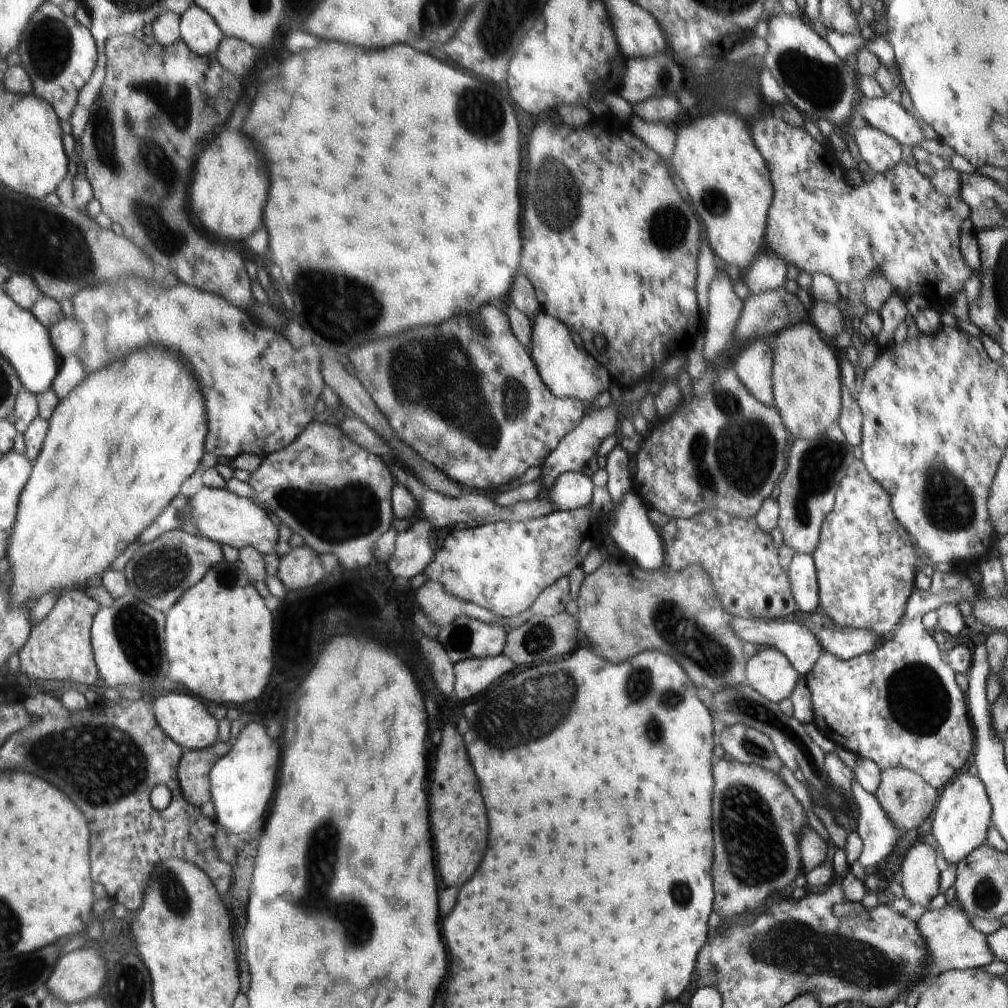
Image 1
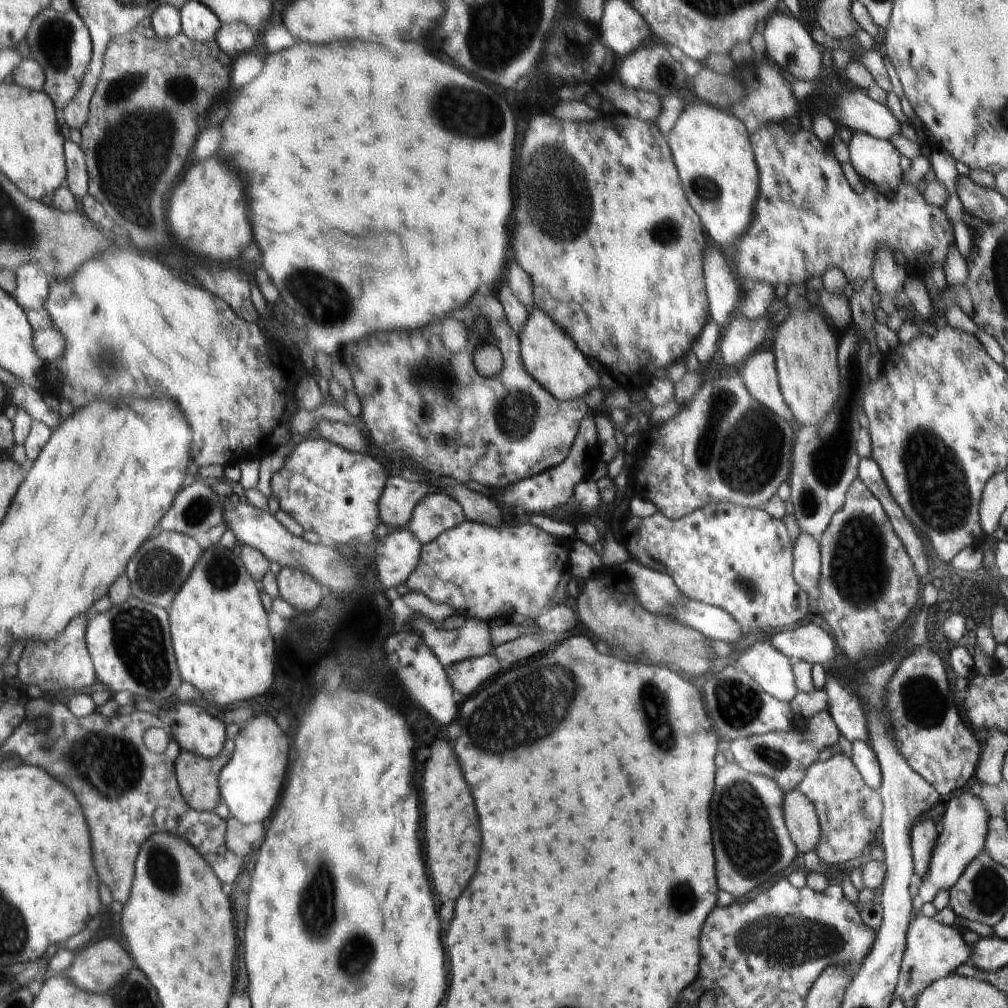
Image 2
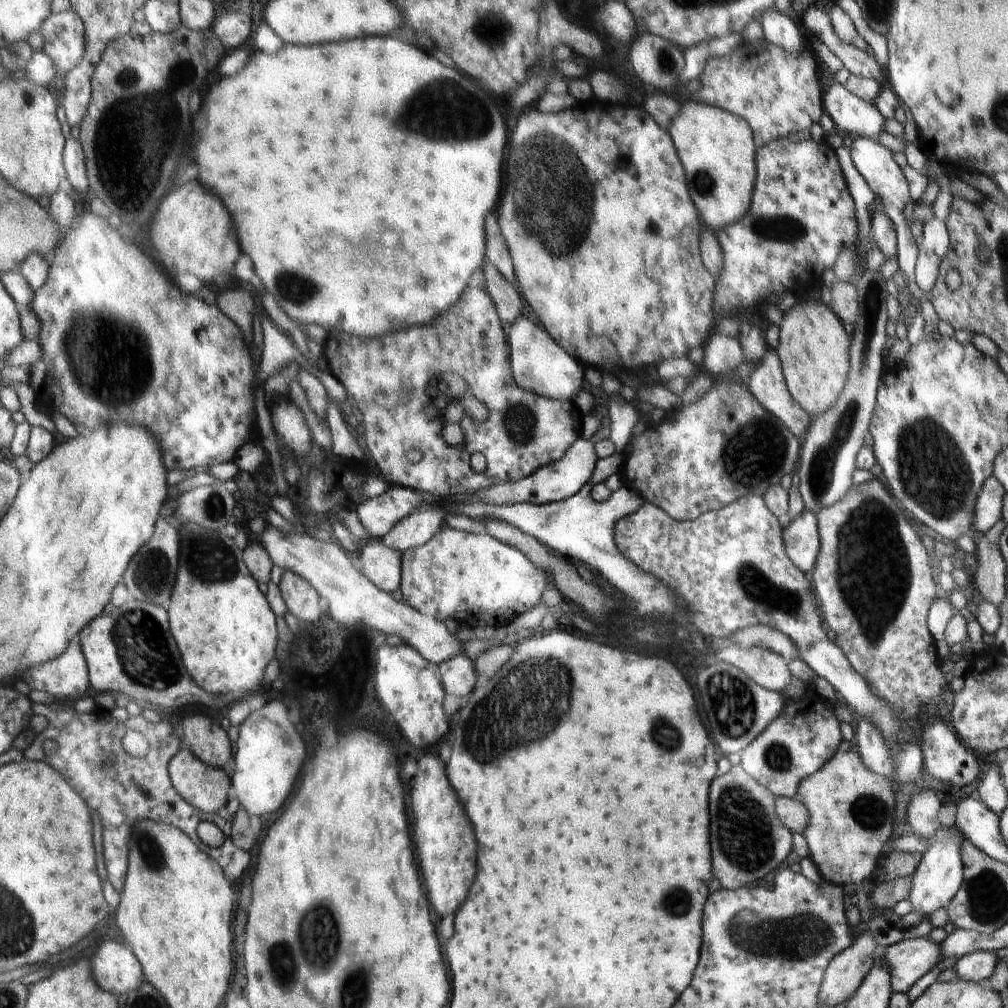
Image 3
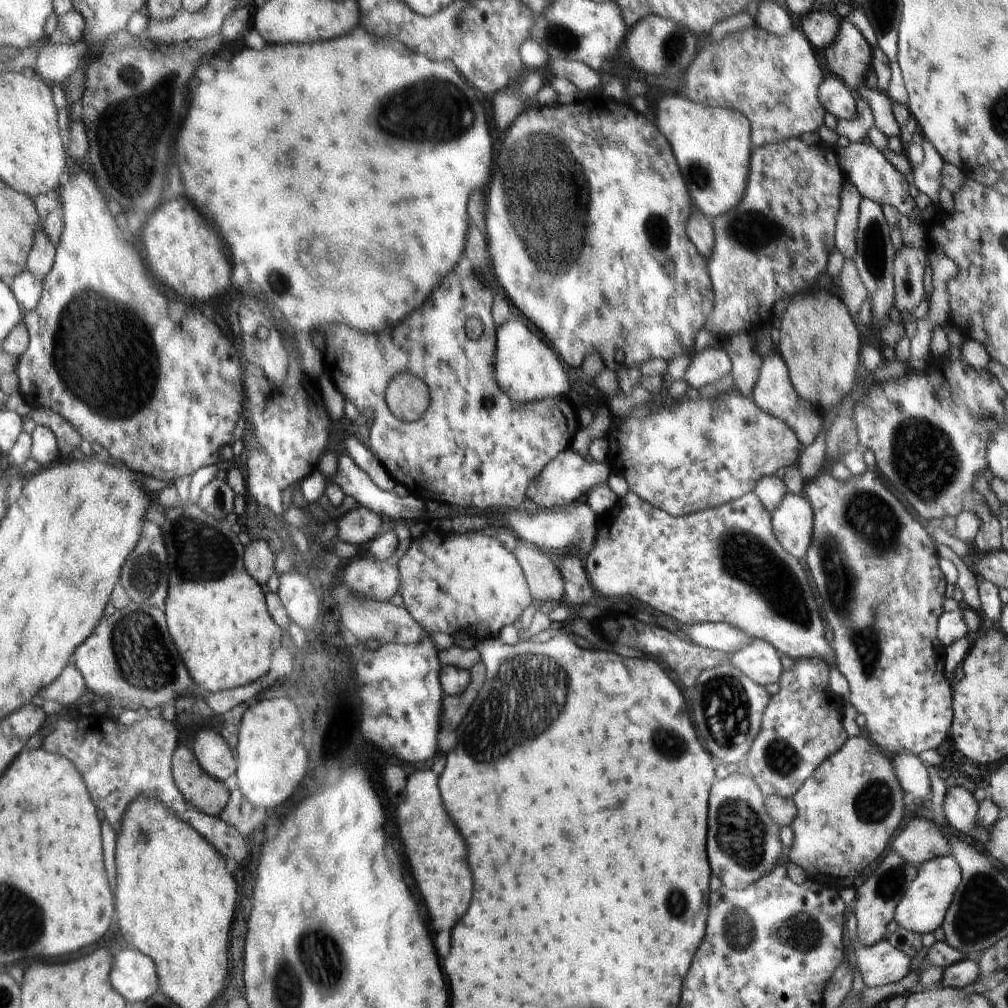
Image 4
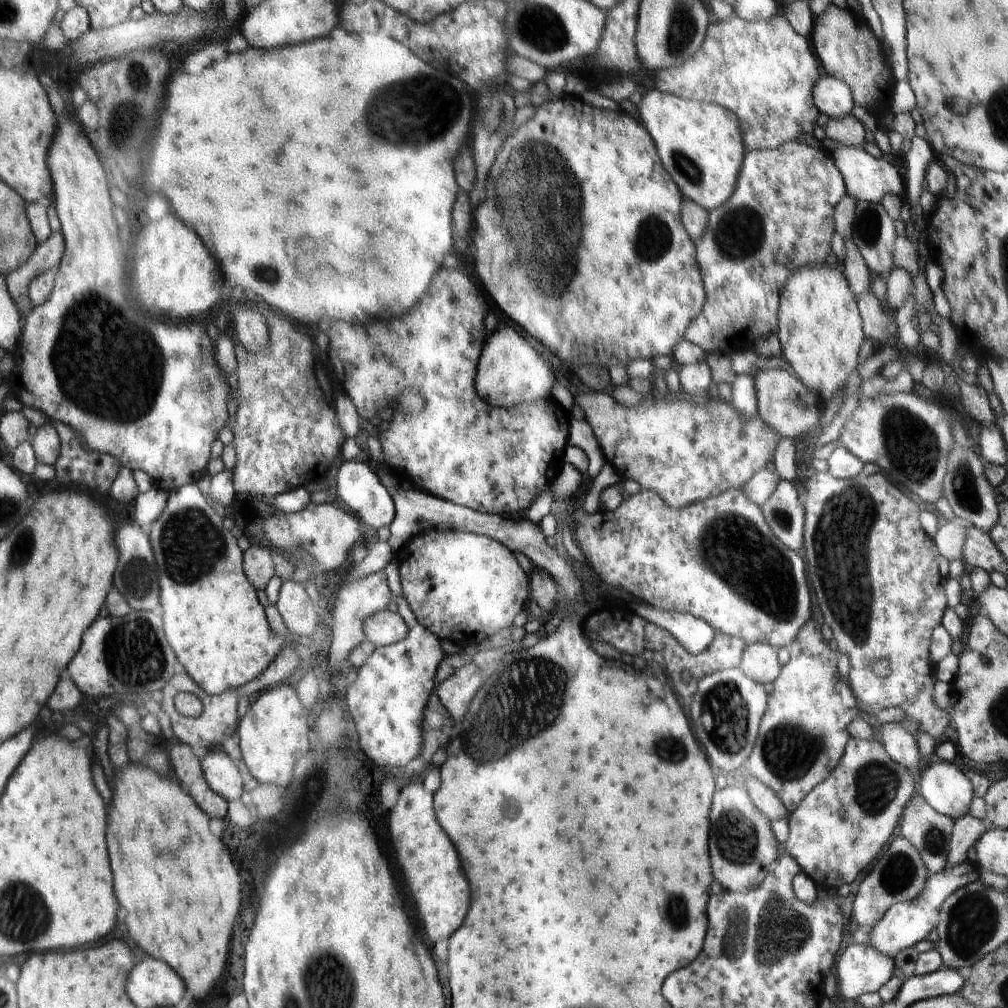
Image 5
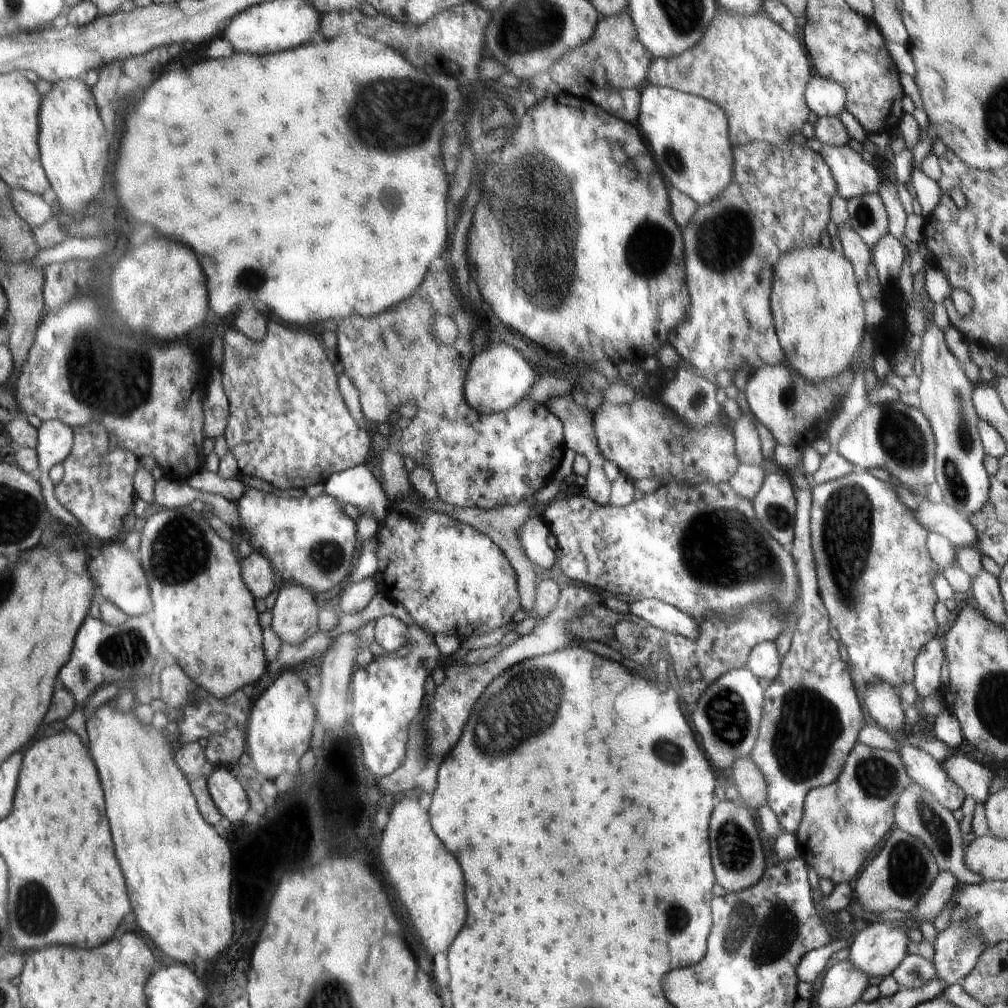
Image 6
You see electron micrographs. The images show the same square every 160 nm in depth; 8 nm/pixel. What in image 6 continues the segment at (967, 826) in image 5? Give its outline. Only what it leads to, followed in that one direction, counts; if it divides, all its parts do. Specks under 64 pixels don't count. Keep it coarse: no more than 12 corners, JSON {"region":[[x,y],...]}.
{"region":[[940,873],[915,906],[921,926],[950,902],[958,879]]}

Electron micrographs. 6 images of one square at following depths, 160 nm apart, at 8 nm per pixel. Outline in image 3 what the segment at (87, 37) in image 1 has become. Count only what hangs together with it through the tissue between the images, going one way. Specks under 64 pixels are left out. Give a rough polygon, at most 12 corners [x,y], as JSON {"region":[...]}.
{"region":[[72,9],[52,13],[40,31],[54,61],[54,87],[86,54],[86,26]]}

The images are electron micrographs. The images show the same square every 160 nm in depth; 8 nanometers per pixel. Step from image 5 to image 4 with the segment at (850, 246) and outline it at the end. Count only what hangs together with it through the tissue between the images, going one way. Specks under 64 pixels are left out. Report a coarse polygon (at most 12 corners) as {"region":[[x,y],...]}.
{"region":[[845,260],[838,288],[855,324],[869,296],[854,261]]}

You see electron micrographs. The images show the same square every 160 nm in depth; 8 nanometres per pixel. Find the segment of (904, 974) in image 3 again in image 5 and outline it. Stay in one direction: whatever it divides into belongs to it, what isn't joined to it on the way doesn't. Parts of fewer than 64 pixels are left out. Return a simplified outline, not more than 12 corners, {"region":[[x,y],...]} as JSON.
{"region":[[850,944],[836,964],[837,994],[857,1001],[893,975],[894,959]]}

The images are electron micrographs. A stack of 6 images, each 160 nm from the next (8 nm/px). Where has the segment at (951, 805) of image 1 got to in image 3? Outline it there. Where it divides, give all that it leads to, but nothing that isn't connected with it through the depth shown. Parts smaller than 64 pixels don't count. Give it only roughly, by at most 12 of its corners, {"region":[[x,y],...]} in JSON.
{"region":[[941,827],[911,879],[913,911],[946,909],[964,882],[964,838]]}

